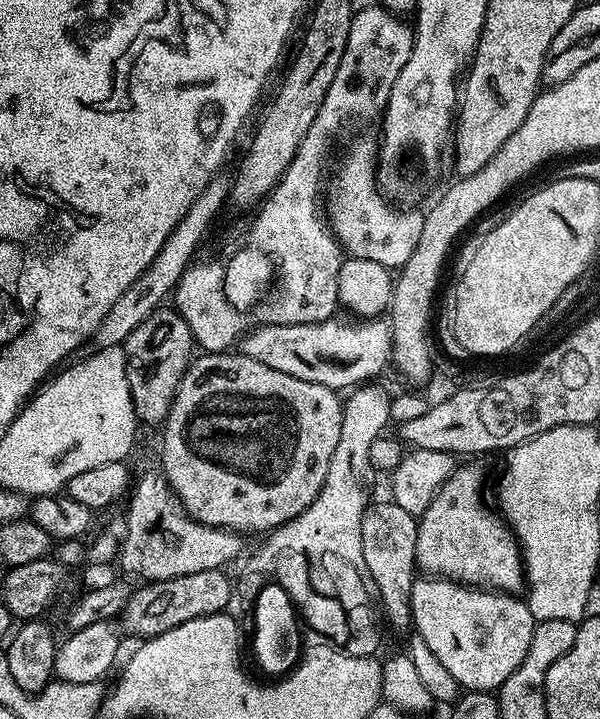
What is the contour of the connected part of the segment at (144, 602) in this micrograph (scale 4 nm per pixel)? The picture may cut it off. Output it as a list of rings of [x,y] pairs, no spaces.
[[[224,568],[198,570],[198,574],[182,574],[182,578],[154,580],[137,587],[122,613],[123,631],[140,636],[136,638],[147,638],[166,634],[166,630],[174,630],[174,626],[182,626],[182,622],[225,611],[232,600],[232,588],[234,592],[234,580],[232,584],[226,573]]]

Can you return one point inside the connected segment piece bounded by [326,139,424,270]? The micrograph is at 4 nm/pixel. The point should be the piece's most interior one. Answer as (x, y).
(362, 219)

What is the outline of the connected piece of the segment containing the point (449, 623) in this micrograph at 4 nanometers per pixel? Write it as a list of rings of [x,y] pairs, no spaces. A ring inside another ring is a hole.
[[[417,578],[412,587],[412,628],[434,650],[442,666],[454,674],[461,689],[474,692],[495,693],[522,666],[526,650],[530,650],[530,638],[538,621],[530,614],[527,599],[516,594],[494,592],[458,584],[455,580],[443,578]]]

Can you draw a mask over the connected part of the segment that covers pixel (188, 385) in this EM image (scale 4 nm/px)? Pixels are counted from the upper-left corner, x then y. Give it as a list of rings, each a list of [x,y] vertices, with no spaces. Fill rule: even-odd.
[[[236,350],[209,352],[193,359],[180,380],[178,390],[172,399],[168,416],[164,419],[162,431],[164,441],[160,444],[160,460],[162,471],[168,485],[175,492],[180,504],[195,520],[211,528],[227,528],[230,532],[261,532],[267,534],[273,528],[279,528],[287,520],[293,520],[298,514],[309,511],[319,496],[324,492],[326,470],[330,470],[330,458],[334,458],[334,449],[338,447],[338,434],[342,434],[342,418],[344,405],[341,397],[333,389],[318,386],[314,382],[302,382],[302,378],[290,378],[290,374],[282,374],[282,370],[270,370],[270,366],[262,366],[254,358],[241,354]]]

